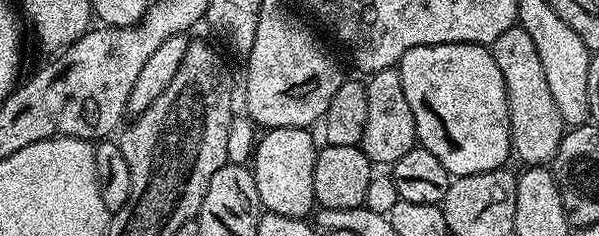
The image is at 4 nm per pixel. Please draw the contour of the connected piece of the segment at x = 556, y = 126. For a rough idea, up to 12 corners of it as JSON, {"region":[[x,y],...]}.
{"region":[[522,26],[489,47],[504,76],[513,157],[549,167],[564,123]]}

